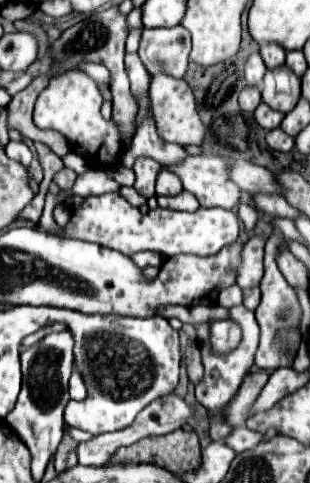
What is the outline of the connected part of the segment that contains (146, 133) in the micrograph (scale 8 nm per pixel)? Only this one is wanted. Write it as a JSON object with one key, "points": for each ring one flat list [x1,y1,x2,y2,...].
{"points":[[148,111,146,121,136,131,132,143,130,143,130,146,121,157,121,162,132,164,133,167,133,164,139,157,150,157,150,159,158,161,160,165,170,167,170,165,176,165,176,163,184,161,184,157,188,157,188,153,184,151,184,147,174,145,174,143,166,143,166,141,162,141,158,137,156,127,152,123,152,115]]}

